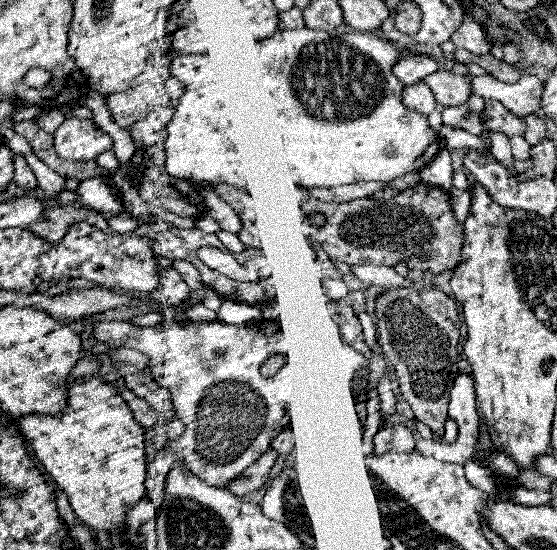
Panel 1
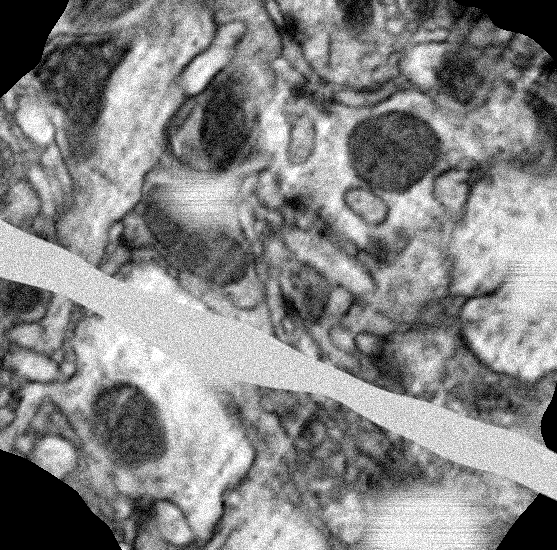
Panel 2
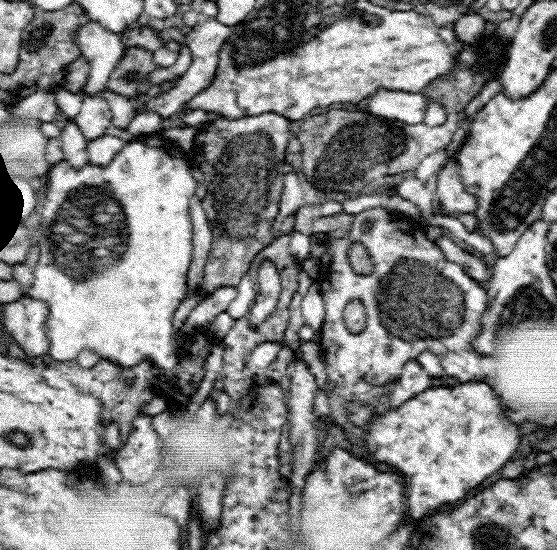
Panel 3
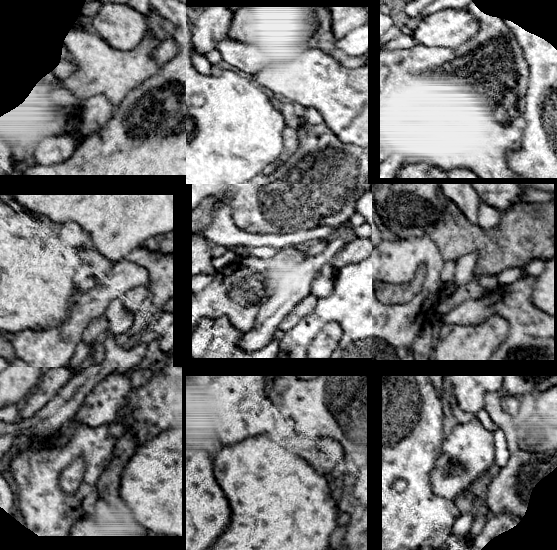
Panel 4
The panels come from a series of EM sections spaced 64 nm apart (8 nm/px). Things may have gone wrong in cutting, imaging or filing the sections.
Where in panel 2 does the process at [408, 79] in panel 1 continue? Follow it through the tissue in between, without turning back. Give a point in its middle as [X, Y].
[38, 367]

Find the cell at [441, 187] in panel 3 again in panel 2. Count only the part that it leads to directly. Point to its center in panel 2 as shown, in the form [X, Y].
[342, 68]

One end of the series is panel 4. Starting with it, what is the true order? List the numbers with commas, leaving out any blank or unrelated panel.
4, 2, 3, 1

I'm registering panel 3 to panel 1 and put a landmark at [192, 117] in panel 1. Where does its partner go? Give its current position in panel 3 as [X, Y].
[114, 338]

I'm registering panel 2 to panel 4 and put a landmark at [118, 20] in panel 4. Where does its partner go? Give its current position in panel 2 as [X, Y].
[43, 462]

